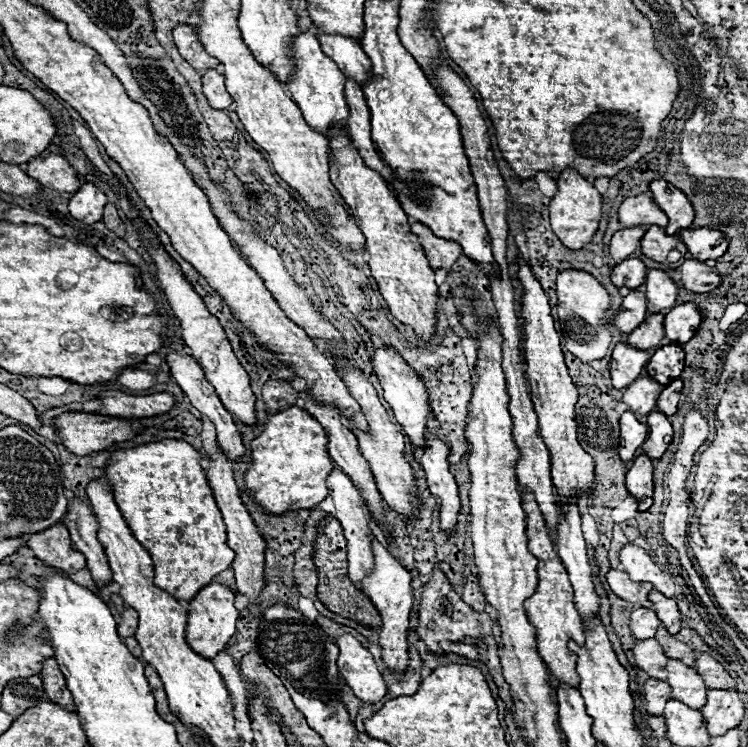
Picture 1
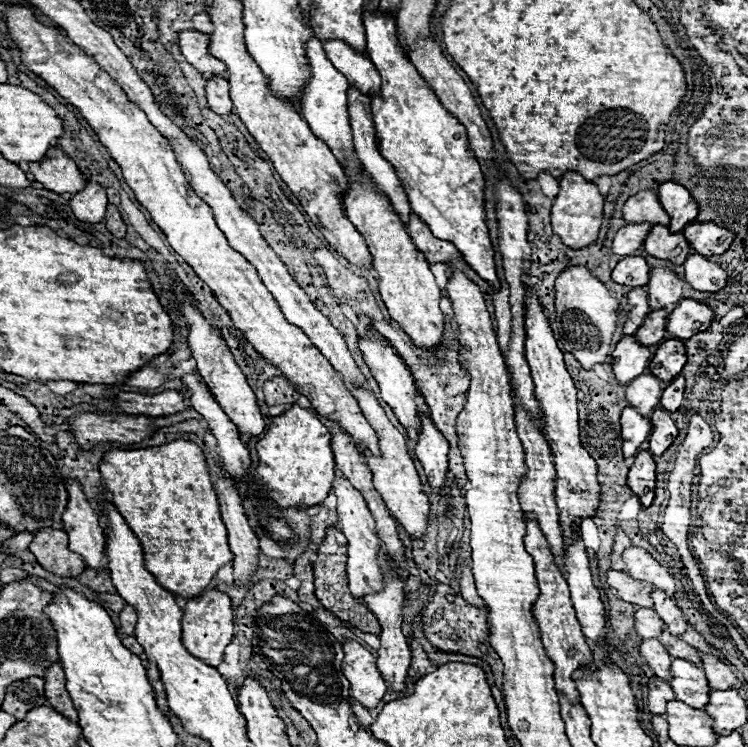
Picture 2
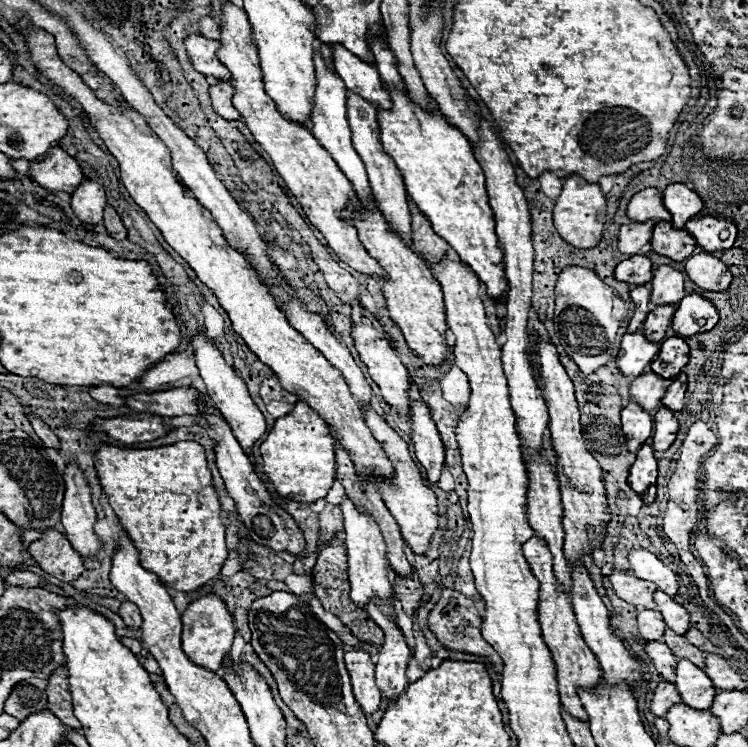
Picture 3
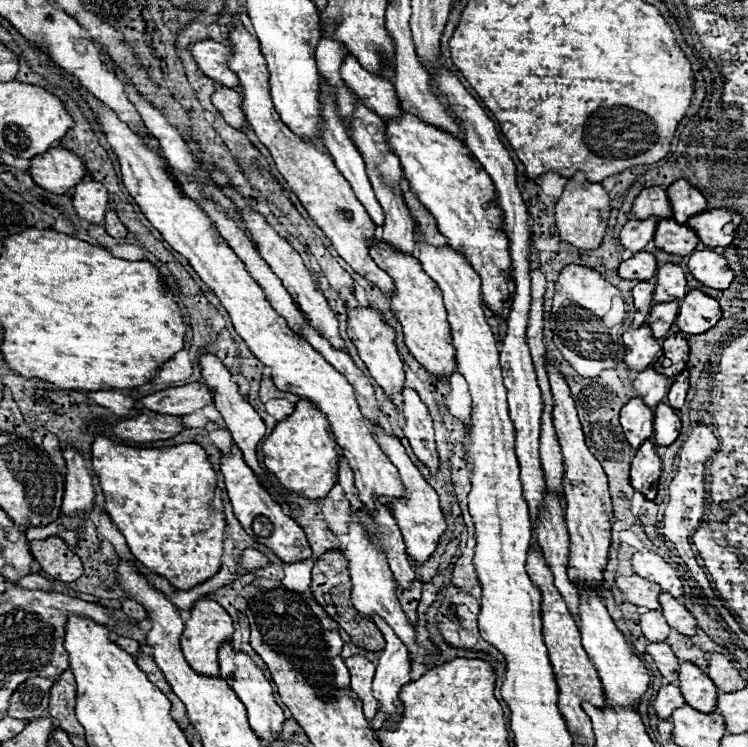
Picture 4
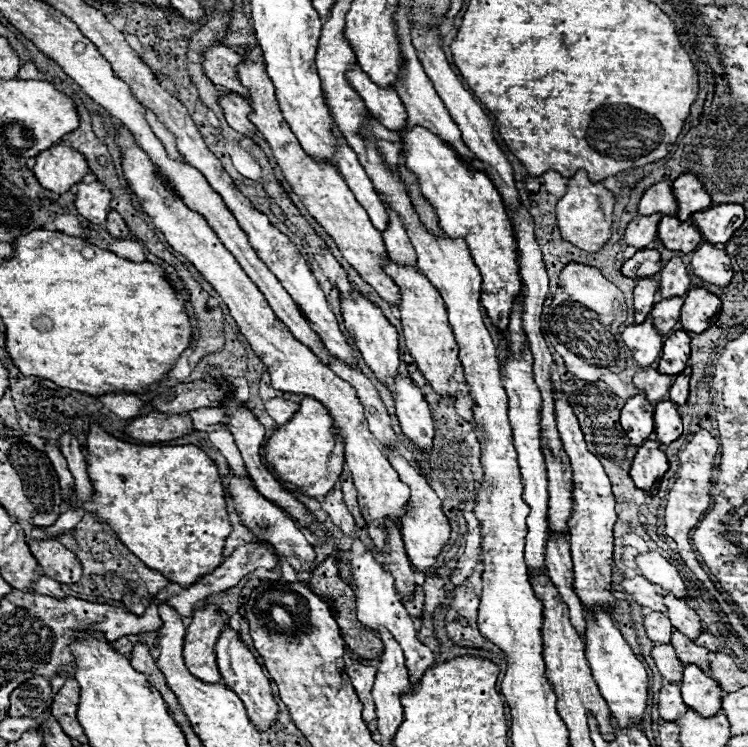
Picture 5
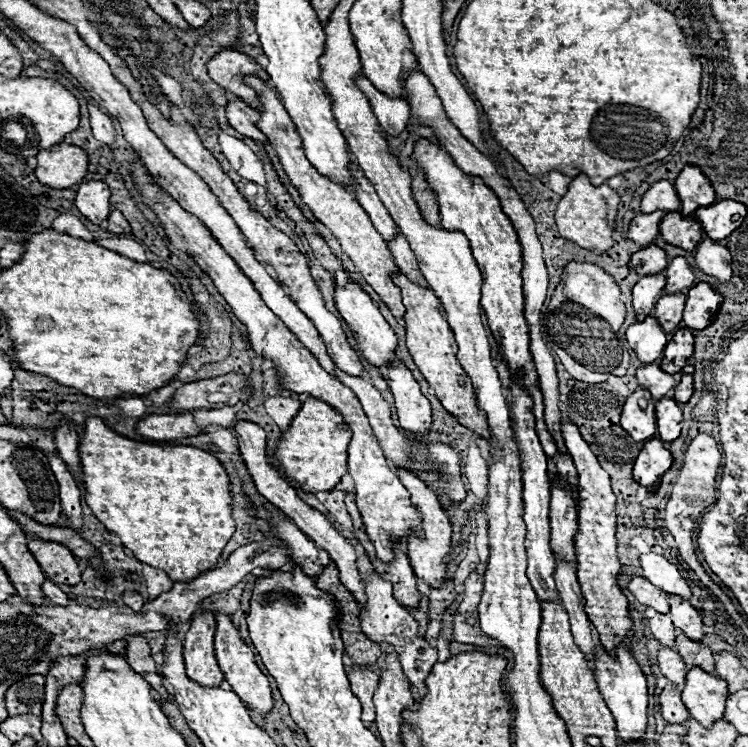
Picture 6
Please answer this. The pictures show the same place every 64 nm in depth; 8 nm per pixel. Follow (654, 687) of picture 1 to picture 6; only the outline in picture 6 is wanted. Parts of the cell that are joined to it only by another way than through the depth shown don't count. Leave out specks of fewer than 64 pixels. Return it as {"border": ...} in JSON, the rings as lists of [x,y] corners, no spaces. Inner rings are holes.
{"border":[[[668,684],[660,694],[660,714],[664,716],[664,720],[672,724],[682,724],[690,718],[690,712],[686,710],[680,694],[682,690],[676,688],[674,684]]]}

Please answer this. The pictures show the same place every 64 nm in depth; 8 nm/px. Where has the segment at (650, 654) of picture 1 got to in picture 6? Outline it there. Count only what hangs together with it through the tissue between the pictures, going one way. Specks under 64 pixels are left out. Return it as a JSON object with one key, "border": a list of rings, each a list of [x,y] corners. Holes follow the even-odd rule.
{"border":[[[662,648],[658,652],[658,664],[662,674],[676,686],[684,684],[684,674],[688,672],[688,666],[684,664],[684,660],[672,650],[672,648]]]}

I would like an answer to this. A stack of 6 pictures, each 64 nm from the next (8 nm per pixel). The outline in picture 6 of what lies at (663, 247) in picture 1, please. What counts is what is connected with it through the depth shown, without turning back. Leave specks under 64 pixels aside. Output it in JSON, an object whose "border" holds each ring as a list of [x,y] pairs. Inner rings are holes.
{"border":[[[672,212],[662,218],[660,234],[668,244],[684,250],[694,250],[704,238],[700,222],[694,222],[694,218],[684,218],[680,212]]]}

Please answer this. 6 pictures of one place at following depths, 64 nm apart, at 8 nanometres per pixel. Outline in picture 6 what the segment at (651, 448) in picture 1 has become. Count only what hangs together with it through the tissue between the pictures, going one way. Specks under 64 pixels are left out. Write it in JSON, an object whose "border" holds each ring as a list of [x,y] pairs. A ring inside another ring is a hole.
{"border":[[[660,398],[656,402],[656,424],[658,424],[658,436],[664,438],[664,442],[676,440],[682,430],[682,410],[680,406],[674,406],[672,398]]]}

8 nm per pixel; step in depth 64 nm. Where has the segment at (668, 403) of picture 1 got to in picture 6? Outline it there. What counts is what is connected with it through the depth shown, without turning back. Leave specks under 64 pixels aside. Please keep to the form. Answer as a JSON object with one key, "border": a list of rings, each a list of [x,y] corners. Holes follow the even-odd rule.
{"border":[[[682,374],[680,384],[674,388],[674,400],[676,402],[688,402],[690,396],[694,392],[694,384],[692,384],[692,374]]]}

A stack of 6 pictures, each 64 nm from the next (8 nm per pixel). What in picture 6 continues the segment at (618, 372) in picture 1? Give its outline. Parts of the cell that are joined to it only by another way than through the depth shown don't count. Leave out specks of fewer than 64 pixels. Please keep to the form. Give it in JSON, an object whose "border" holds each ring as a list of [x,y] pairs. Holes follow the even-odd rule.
{"border":[[[648,316],[644,322],[636,322],[626,330],[626,338],[632,350],[644,364],[652,364],[668,344],[668,334],[662,330],[656,318]]]}

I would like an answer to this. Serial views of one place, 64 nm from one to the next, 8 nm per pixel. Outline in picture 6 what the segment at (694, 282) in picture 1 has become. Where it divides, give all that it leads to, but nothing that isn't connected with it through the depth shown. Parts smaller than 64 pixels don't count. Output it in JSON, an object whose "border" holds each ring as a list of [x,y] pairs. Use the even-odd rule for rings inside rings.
{"border":[[[710,238],[702,240],[696,248],[696,266],[708,274],[708,276],[714,276],[718,280],[730,280],[732,276],[732,268],[730,268],[730,262],[732,262],[732,256],[728,252],[726,246],[718,244],[718,242],[712,242]]]}

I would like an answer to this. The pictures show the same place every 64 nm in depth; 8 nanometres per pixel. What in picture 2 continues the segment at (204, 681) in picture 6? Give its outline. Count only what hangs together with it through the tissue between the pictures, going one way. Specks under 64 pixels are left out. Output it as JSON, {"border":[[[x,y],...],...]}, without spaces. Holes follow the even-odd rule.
{"border":[[[206,590],[206,594],[188,600],[184,606],[184,622],[182,622],[182,642],[190,654],[196,654],[208,666],[218,666],[224,658],[226,646],[234,638],[234,612],[230,598],[218,590]]]}

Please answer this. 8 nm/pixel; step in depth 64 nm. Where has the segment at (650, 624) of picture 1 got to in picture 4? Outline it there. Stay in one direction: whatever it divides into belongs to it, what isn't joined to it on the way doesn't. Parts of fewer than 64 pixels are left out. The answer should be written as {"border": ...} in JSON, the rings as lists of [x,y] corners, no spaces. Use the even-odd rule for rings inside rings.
{"border":[[[656,610],[642,614],[640,626],[642,626],[642,632],[648,642],[666,642],[668,634],[670,634],[670,626],[668,626],[666,618]]]}

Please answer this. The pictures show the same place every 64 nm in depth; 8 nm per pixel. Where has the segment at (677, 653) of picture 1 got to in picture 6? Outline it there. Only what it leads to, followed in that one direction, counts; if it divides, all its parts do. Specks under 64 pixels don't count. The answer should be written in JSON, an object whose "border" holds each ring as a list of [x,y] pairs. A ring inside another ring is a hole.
{"border":[[[676,630],[676,652],[682,656],[682,660],[688,666],[700,666],[708,672],[714,670],[714,662],[716,662],[714,652],[710,648],[706,648],[704,644],[686,638],[684,632],[680,632],[680,630]]]}

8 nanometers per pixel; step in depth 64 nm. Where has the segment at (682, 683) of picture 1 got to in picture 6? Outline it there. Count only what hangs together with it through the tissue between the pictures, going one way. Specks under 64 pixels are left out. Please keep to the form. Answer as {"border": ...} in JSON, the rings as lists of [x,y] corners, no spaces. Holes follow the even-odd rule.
{"border":[[[694,666],[686,674],[682,700],[690,710],[692,718],[696,718],[702,726],[712,726],[712,722],[724,718],[724,706],[728,700],[728,682]]]}

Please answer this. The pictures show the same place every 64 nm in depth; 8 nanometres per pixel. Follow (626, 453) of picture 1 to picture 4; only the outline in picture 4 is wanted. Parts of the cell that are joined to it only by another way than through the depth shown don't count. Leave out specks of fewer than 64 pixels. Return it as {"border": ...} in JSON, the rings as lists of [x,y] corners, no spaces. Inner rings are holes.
{"border":[[[632,398],[622,408],[620,424],[634,450],[638,450],[642,442],[652,436],[652,420],[654,420],[654,410],[648,410],[648,406],[640,402],[640,398]]]}

